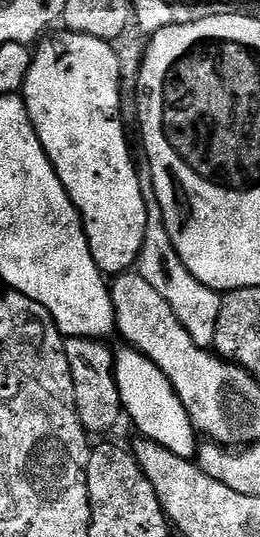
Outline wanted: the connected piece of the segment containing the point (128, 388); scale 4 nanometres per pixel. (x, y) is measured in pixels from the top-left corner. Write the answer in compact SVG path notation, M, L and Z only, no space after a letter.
M139 357L140 359L116 360L116 384L120 389L120 401L123 410L136 422L139 434L145 439L153 439L161 443L170 453L183 459L192 459L198 451L198 430L182 401L167 386L147 387L148 379L160 379L162 372L153 359Z

